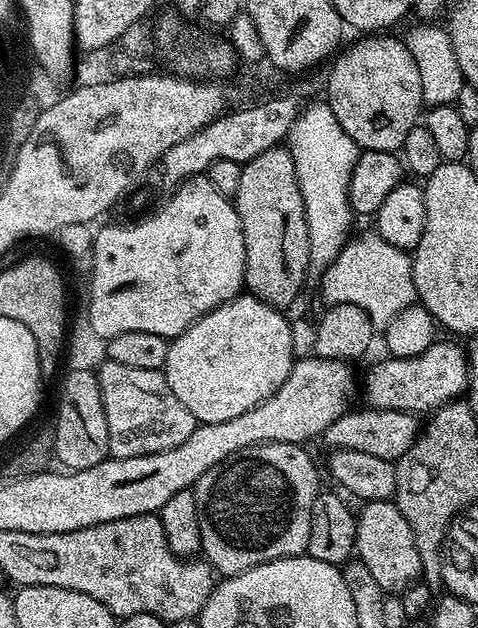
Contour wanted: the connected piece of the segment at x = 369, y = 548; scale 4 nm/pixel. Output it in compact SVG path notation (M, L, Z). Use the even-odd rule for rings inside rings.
M392 499L371 500L360 505L357 518L356 555L359 562L385 594L400 594L420 577L419 550L415 550L415 538L407 518L399 511Z

